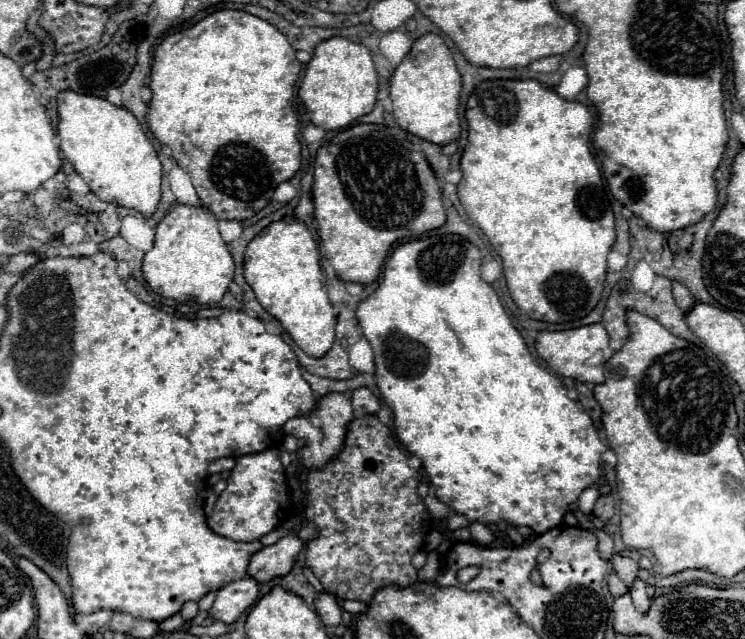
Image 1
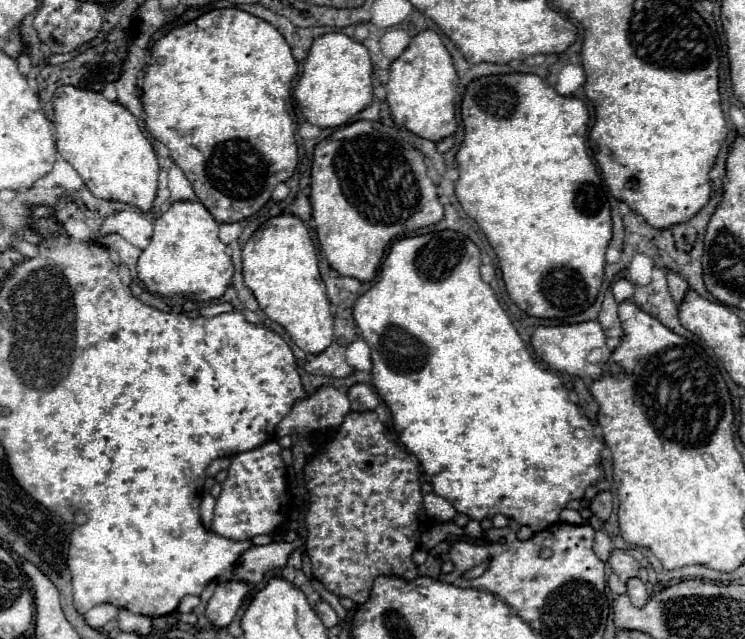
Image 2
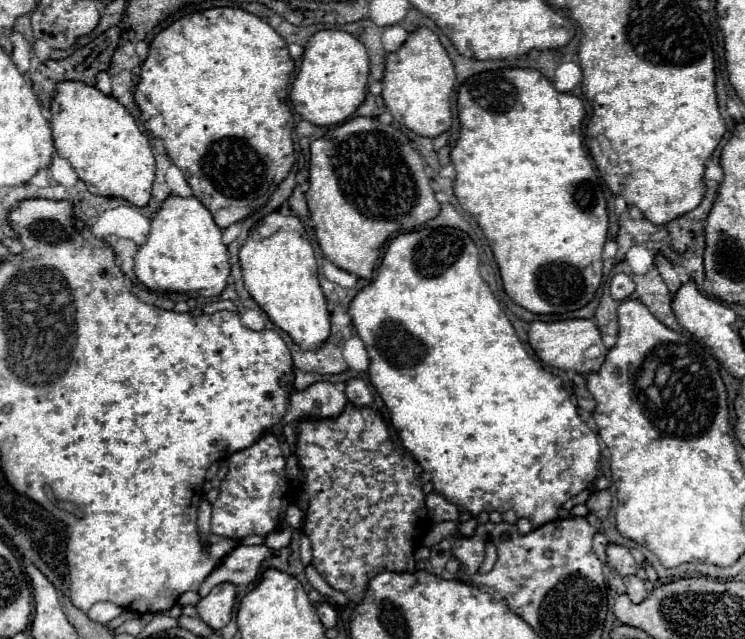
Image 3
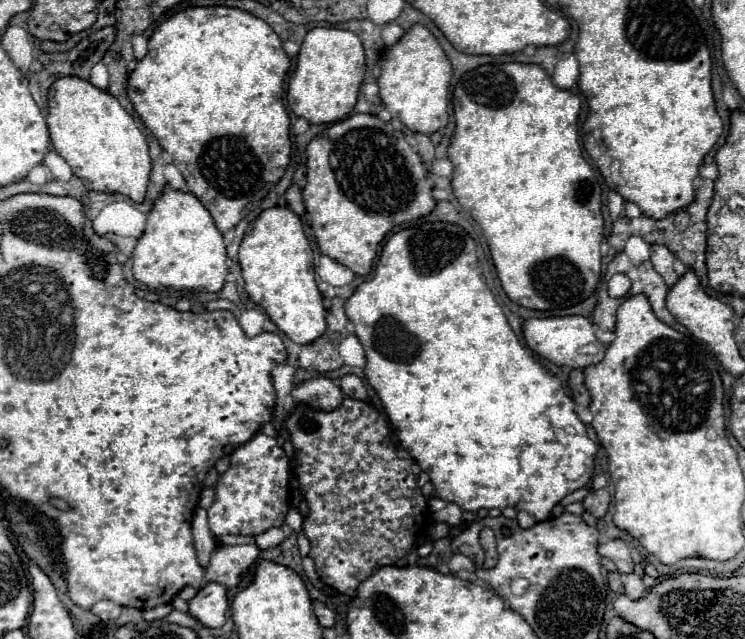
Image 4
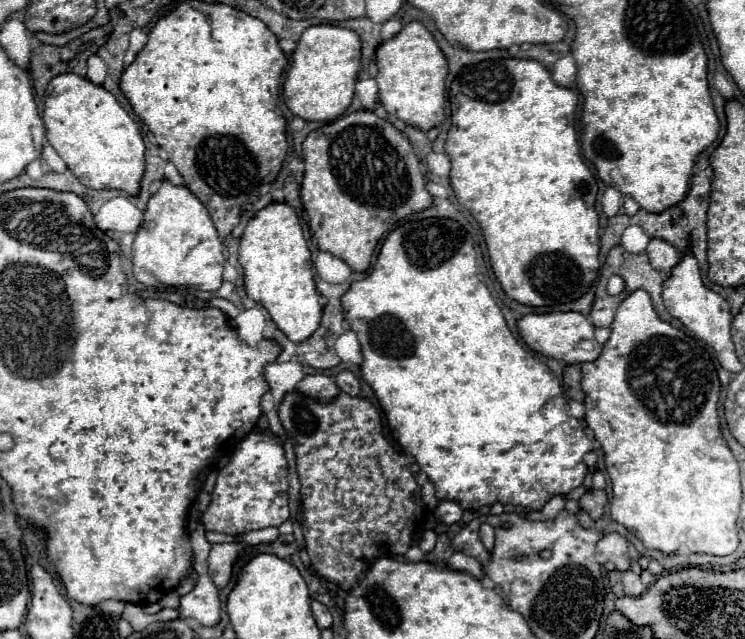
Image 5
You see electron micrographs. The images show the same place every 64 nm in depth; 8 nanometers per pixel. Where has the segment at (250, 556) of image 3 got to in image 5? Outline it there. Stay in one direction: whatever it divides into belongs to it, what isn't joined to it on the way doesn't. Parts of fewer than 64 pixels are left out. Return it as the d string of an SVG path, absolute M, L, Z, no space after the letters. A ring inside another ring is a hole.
M212 544L210 554L208 554L208 568L210 568L210 578L218 588L224 588L232 576L232 564L240 550L246 546L240 544Z

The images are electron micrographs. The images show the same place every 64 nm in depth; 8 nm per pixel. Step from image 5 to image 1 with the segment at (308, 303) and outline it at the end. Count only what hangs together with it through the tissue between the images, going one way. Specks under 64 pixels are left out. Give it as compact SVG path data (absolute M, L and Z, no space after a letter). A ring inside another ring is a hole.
M290 218L272 222L252 238L244 252L244 278L258 302L286 328L308 356L324 356L334 342L334 312L328 300L326 278L320 272L318 248L306 224Z

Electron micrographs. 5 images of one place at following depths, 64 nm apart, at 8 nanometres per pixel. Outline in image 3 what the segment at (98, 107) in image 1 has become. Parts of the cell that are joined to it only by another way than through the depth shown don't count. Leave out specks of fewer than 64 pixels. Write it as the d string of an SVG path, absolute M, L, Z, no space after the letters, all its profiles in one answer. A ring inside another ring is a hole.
M64 80L52 94L52 138L56 152L66 158L92 194L118 196L134 206L146 206L154 182L154 154L128 110L96 86Z

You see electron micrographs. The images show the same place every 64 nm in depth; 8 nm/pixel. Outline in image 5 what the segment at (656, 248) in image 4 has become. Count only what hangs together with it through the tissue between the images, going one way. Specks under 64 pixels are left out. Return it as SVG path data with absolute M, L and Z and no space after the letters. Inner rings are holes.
M652 238L646 252L648 252L650 264L656 270L662 270L664 274L668 274L672 264L676 264L676 260L680 258L680 252L672 244L668 244L666 240L660 240L660 238Z

